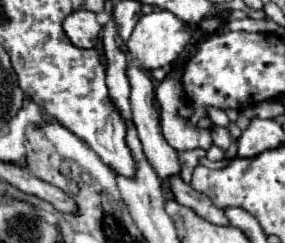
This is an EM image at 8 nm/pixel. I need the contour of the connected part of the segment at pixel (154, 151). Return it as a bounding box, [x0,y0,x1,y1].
[127,65,181,177]

